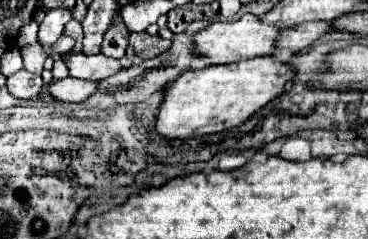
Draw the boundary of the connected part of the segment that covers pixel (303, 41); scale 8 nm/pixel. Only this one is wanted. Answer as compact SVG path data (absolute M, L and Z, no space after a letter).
M304 22L292 28L284 28L284 32L280 32L280 40L276 40L276 50L288 48L290 52L302 52L310 48L318 36L328 34L330 30L332 26L328 22Z

